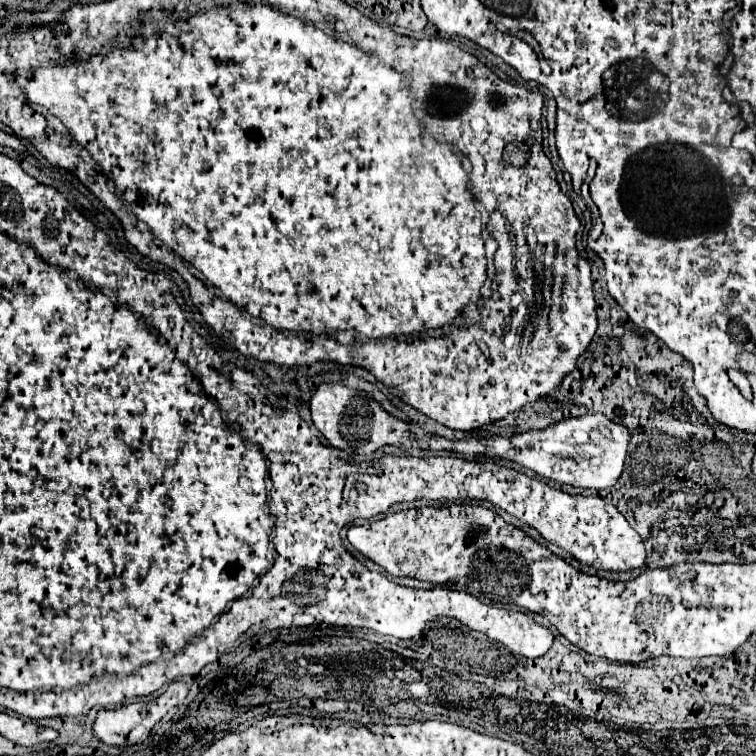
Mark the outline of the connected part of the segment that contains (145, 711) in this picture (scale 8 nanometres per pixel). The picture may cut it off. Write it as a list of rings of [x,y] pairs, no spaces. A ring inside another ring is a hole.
[[[174,681],[174,683],[168,685],[168,689],[160,697],[156,697],[148,703],[138,701],[138,703],[120,707],[120,709],[102,709],[96,715],[94,733],[96,733],[98,739],[102,739],[108,745],[136,745],[136,743],[142,743],[150,735],[152,723],[158,723],[172,707],[182,703],[186,699],[186,695],[188,695],[188,685],[182,683],[182,681]]]

